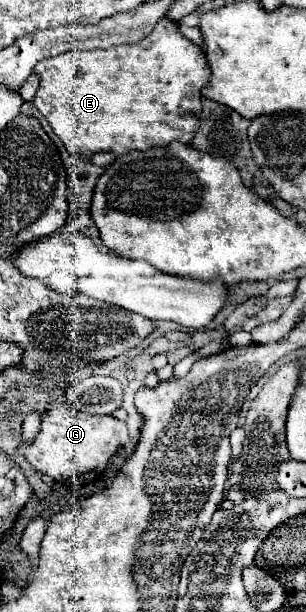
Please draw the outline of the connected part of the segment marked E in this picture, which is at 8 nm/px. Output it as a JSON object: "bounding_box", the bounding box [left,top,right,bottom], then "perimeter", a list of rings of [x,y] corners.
{"bounding_box":[32,20,210,156],"perimeter":[[[160,20],[156,28],[136,44],[114,46],[106,50],[78,52],[70,50],[54,58],[40,60],[34,68],[40,74],[40,88],[32,100],[34,108],[48,120],[54,134],[64,142],[72,154],[92,156],[98,152],[110,152],[114,156],[130,150],[146,150],[152,146],[166,146],[174,140],[190,144],[198,130],[200,116],[200,90],[210,80],[210,70],[204,60],[204,52],[194,42],[186,40],[178,24],[172,20]]]}

